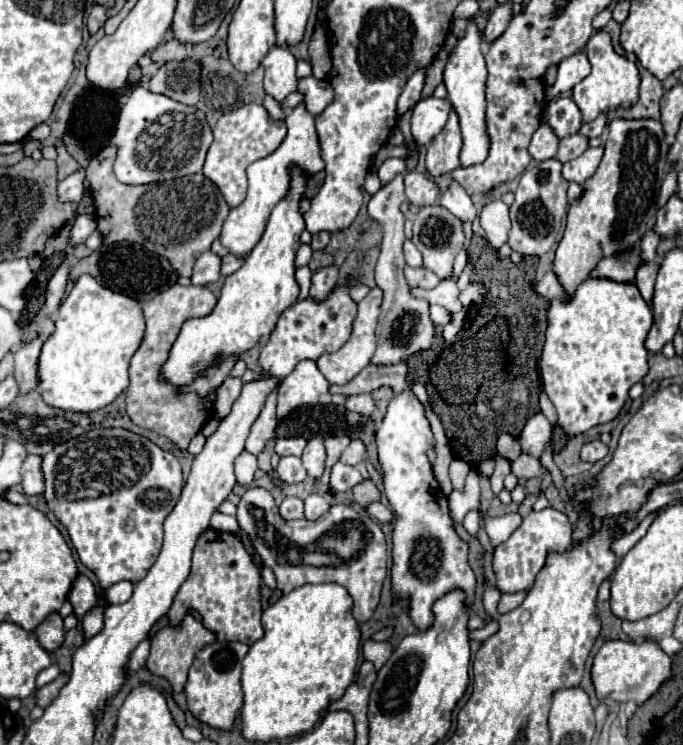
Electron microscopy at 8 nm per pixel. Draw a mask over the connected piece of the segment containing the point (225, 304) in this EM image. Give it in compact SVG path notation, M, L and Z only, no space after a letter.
M299 170L293 172L291 192L281 200L267 222L265 234L259 244L247 254L245 264L229 274L223 282L221 296L211 314L203 318L189 318L183 322L181 332L171 346L169 358L161 366L161 380L179 386L193 384L199 376L205 376L211 362L221 366L229 356L241 356L251 350L261 336L269 336L285 308L297 302L299 290L295 282L295 252L301 246L299 236L305 228L303 216L299 214L299 200L305 192L307 178Z

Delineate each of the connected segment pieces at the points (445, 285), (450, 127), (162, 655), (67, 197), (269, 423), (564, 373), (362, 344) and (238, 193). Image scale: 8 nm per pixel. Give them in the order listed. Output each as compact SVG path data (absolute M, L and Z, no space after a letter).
M451 278L441 280L431 290L412 288L411 292L415 297L421 298L421 300L427 300L429 304L441 304L441 306L445 306L451 313L457 313L463 308L459 301L459 288L457 288L457 284Z
M451 110L445 128L433 138L433 142L427 148L425 164L427 164L429 174L439 176L457 168L461 146L463 146L463 138L461 138L461 128L459 128L459 118L457 118L457 112Z
M187 614L179 630L167 626L167 628L163 628L163 630L159 630L155 634L155 638L151 640L151 654L147 658L147 668L149 668L151 674L157 674L157 676L165 678L171 684L173 692L179 694L183 690L183 686L185 686L187 670L193 664L195 654L201 648L205 648L205 646L209 646L213 642L215 642L215 634L209 632L209 630L205 630L197 618L193 618L191 614Z
M77 168L73 174L69 174L65 180L59 182L57 192L63 202L77 204L83 196L83 182L85 182L85 168Z
M277 390L269 394L259 418L255 420L251 434L247 438L247 452L251 454L261 454L267 440L275 438L275 428L277 428L277 418L275 418L275 400L277 400Z
M587 278L571 300L553 300L547 308L547 334L541 356L543 390L553 402L559 426L567 434L583 434L585 430L611 422L619 416L629 400L629 388L643 380L647 374L647 350L643 346L645 334L653 324L653 312L641 298L639 290L631 282L615 282L609 278Z
M373 288L361 302L359 302L359 312L357 318L353 322L353 332L349 342L345 342L345 346L333 354L323 354L317 360L317 366L321 370L321 374L327 378L329 384L345 384L349 382L355 374L361 372L361 368L365 368L371 362L371 356L375 354L377 342L375 342L375 328L377 328L377 318L379 318L379 308L381 308L381 300L383 300L383 292L381 288Z
M245 104L239 110L227 112L219 118L213 128L213 144L207 152L203 174L221 190L227 204L233 208L245 200L247 178L245 168L257 158L271 154L285 138L285 122L275 122L269 118L267 110L259 104Z

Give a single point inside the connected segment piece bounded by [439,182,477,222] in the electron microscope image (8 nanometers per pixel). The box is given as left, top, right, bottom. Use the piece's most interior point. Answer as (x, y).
(456, 200)

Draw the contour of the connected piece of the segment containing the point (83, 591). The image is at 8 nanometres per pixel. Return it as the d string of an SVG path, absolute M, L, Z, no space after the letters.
M79 574L77 580L75 580L75 584L73 584L73 588L71 588L71 592L69 592L69 602L73 604L75 616L81 620L81 618L83 618L87 612L91 612L91 610L95 608L95 604L97 604L95 584L93 584L87 576Z

